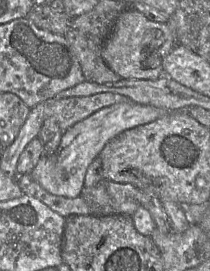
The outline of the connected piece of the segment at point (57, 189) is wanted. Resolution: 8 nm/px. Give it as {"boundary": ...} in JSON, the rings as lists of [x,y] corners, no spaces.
{"boundary":[[[135,102],[117,103],[102,108],[64,131],[58,149],[53,154],[43,154],[29,175],[53,195],[76,198],[81,195],[84,187],[87,168],[99,157],[110,140],[126,130],[151,123],[167,113],[164,109]]]}

